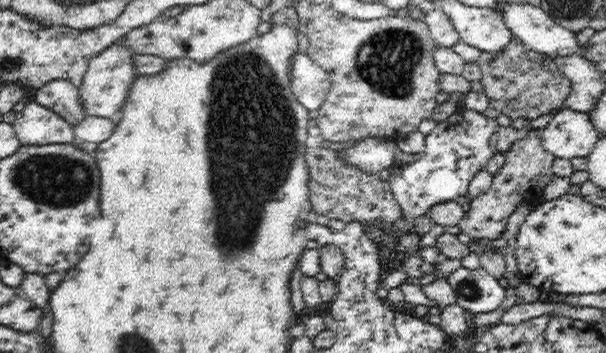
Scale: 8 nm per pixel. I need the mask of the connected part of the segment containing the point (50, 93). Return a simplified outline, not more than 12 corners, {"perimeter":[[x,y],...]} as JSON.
{"perimeter":[[68,80],[38,88],[35,103],[73,126],[86,116],[79,88]]}

